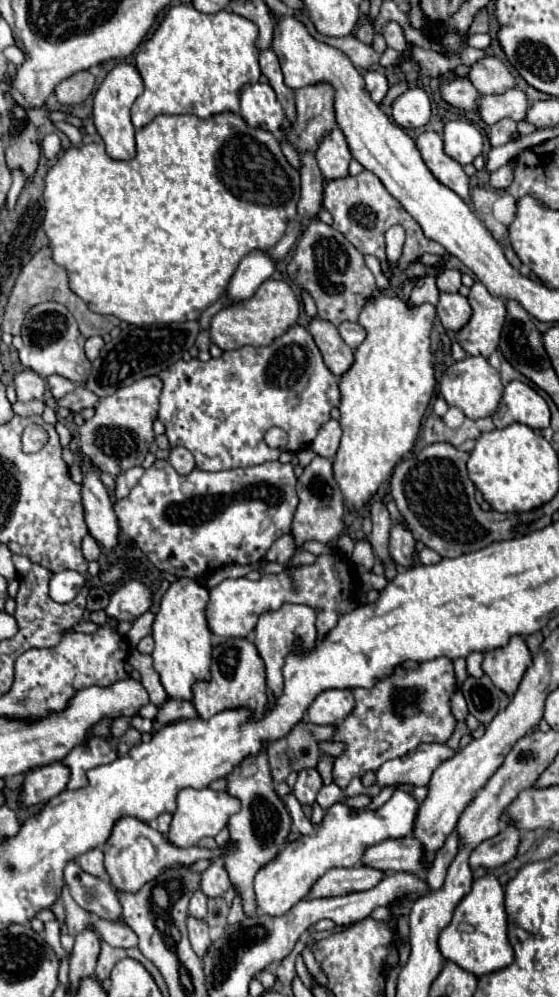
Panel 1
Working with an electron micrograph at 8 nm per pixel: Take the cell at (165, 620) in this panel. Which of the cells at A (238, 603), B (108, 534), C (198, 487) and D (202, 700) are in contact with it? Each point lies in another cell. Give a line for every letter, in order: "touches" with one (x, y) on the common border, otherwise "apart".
A: touches (205, 615)
B: apart
C: touches (191, 579)
D: touches (209, 672)

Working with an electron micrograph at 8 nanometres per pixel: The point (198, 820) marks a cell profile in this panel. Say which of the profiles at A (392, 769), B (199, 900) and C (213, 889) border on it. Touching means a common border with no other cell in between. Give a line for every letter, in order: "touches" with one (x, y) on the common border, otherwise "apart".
A: apart
B: apart
C: apart

